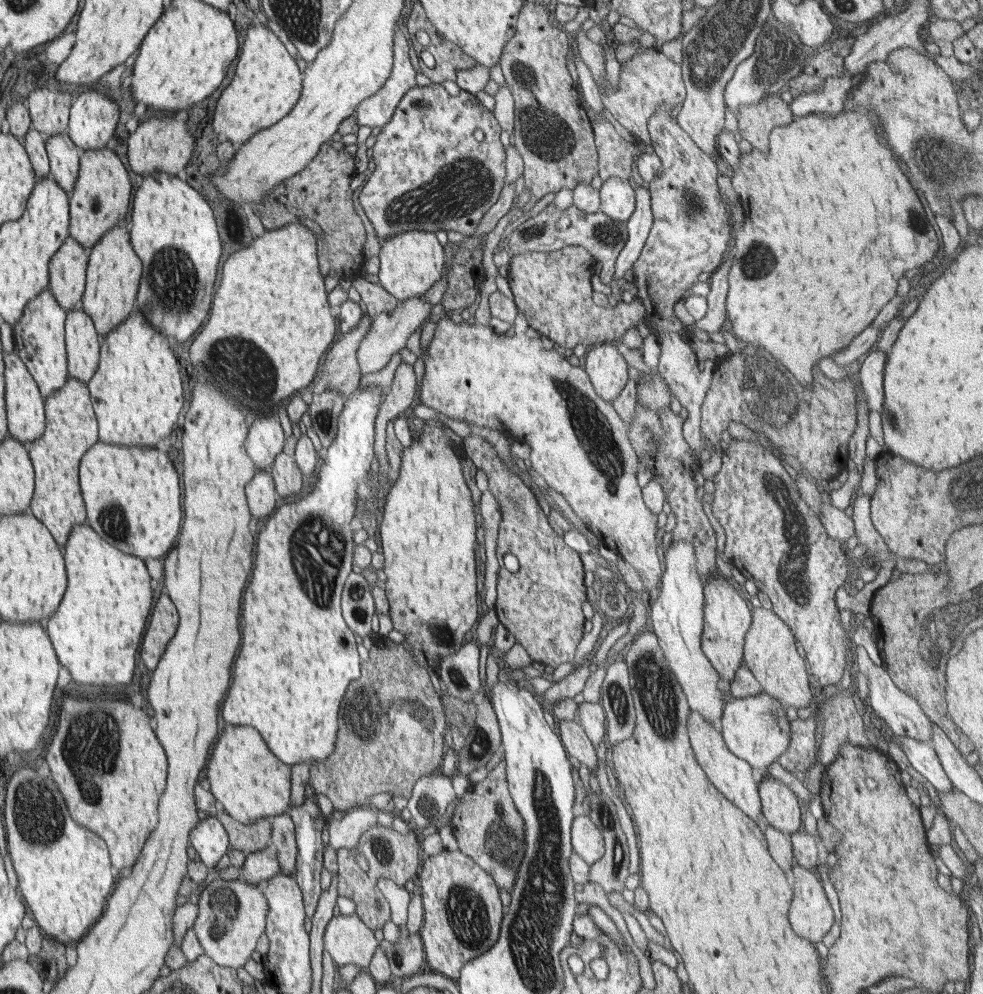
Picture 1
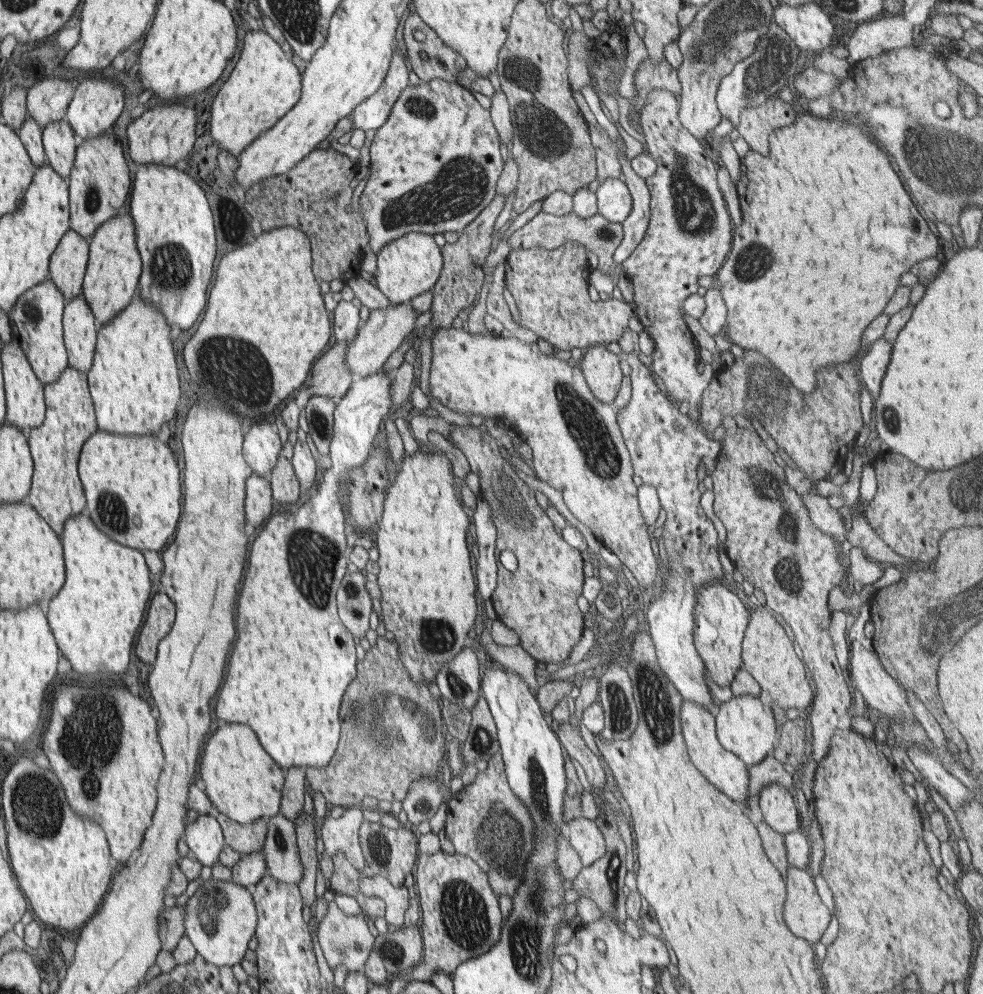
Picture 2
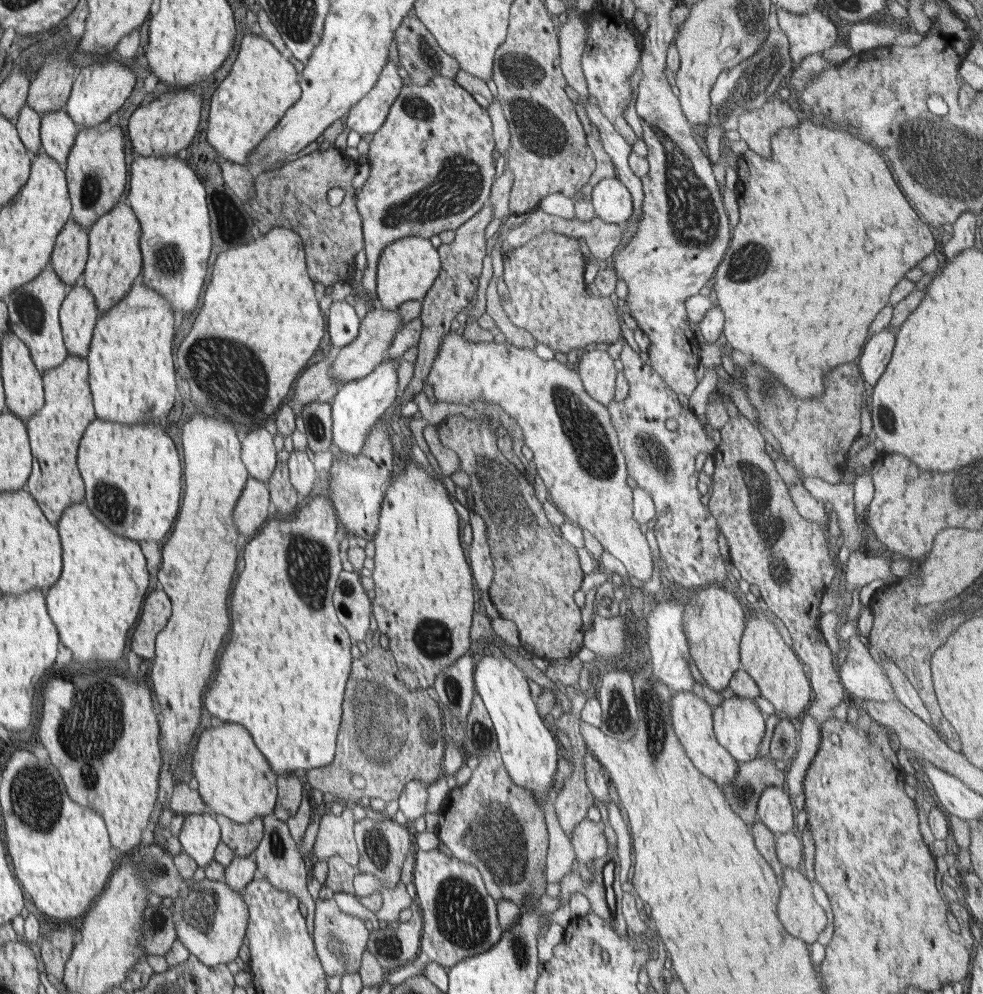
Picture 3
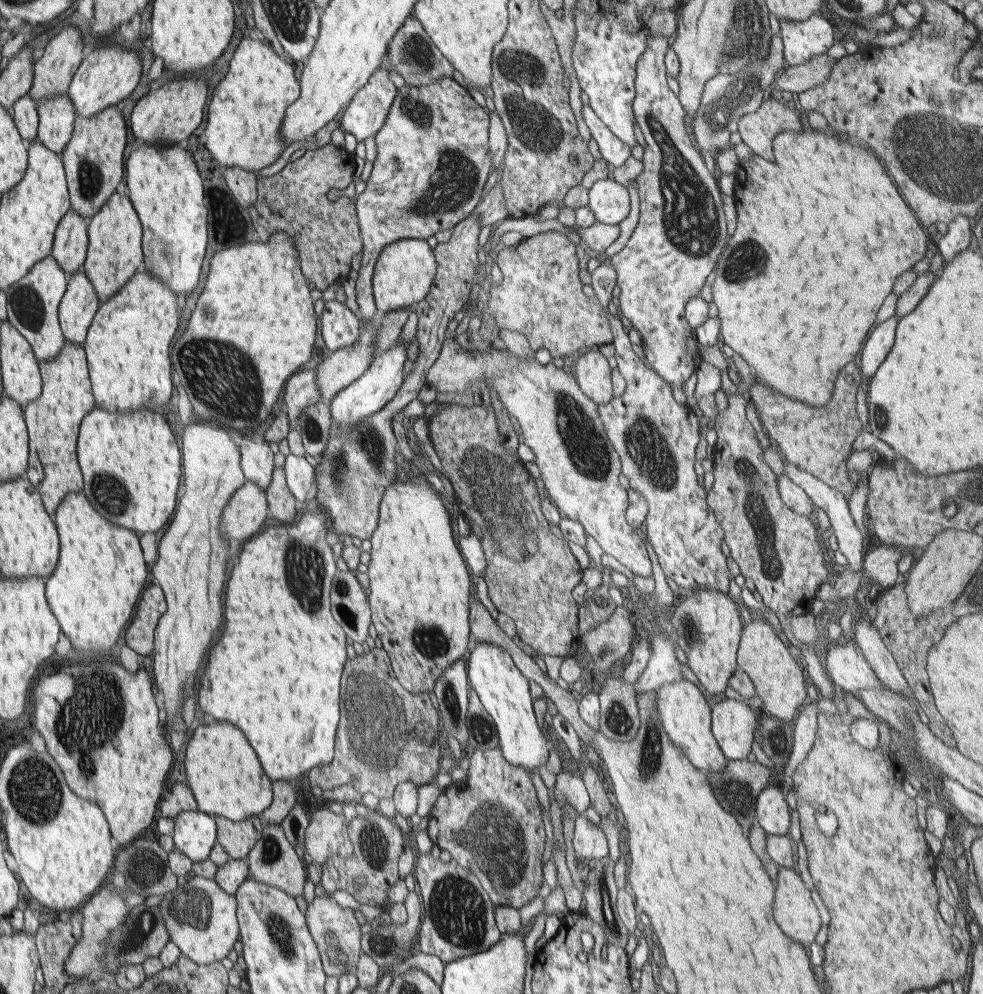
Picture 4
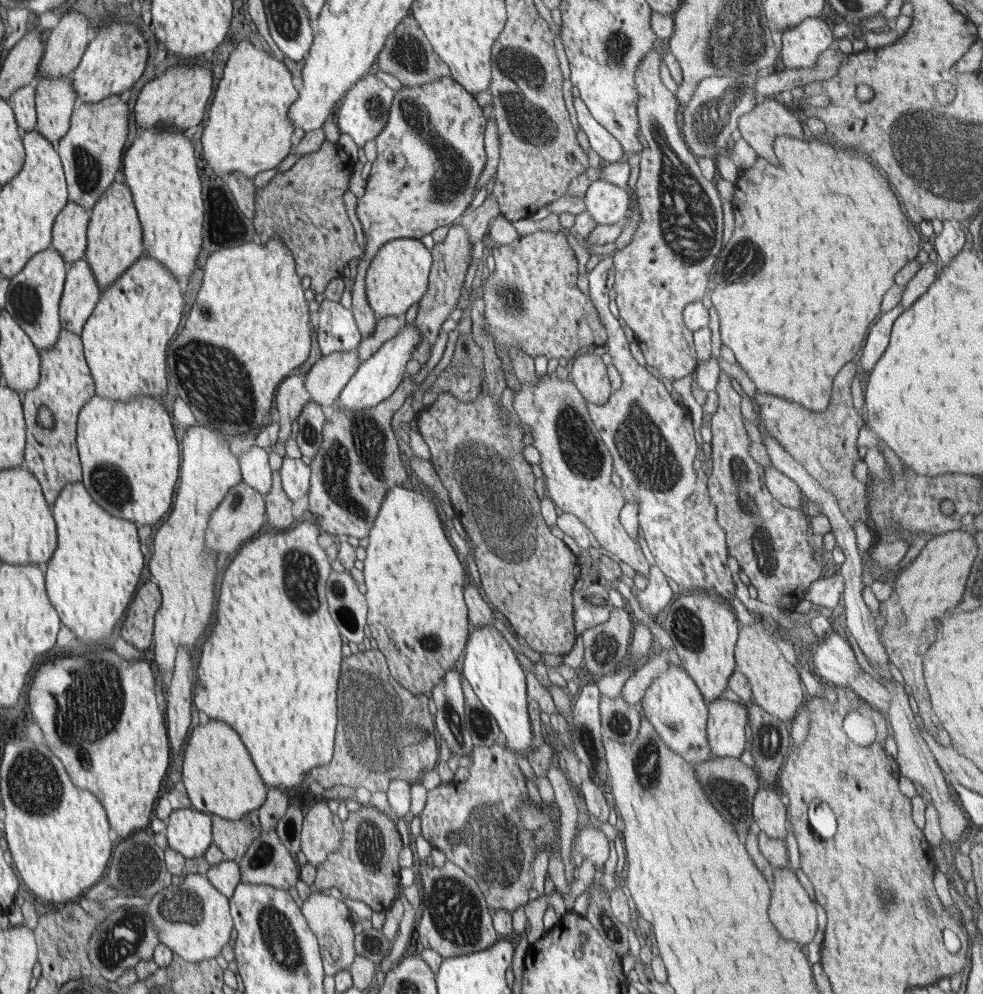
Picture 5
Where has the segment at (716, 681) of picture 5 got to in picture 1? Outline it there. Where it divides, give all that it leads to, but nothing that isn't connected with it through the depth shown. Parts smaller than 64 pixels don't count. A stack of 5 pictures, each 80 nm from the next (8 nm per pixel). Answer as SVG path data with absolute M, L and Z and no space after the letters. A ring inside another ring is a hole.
M718 574L705 580L704 628L701 636L703 653L718 671L724 685L730 684L736 671L744 664L743 648L752 616L746 600L740 596L740 588L723 575Z

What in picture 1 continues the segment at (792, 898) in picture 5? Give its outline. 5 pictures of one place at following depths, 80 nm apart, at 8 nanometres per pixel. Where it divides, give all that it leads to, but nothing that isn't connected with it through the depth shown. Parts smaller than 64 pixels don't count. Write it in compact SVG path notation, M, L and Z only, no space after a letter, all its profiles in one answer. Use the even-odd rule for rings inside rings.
M794 864L790 875L794 896L788 918L794 932L817 944L835 923L830 901L813 870Z

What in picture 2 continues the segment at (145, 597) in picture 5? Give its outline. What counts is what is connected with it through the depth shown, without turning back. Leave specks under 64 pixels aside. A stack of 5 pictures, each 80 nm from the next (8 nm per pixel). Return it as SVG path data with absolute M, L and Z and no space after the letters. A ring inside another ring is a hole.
M161 590L150 602L148 614L145 625L142 626L141 636L138 637L136 654L140 660L152 665L157 660L157 650L161 640L169 636L175 624L174 602Z

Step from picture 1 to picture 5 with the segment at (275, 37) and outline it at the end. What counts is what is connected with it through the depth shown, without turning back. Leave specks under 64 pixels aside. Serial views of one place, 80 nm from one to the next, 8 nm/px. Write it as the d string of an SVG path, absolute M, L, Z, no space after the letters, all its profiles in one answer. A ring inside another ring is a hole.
M242 40L236 50L230 54L230 60L224 68L224 78L218 84L213 101L208 110L208 124L202 132L204 158L209 166L220 177L228 174L244 174L251 179L264 170L279 166L288 156L295 143L293 137L294 125L289 119L290 105L299 97L299 91L292 85L293 72L272 54L264 49L258 49L248 40Z

